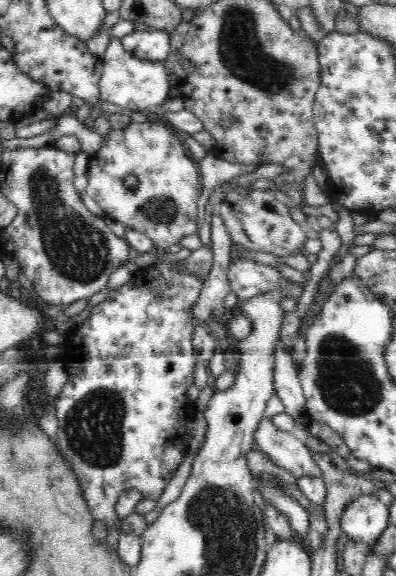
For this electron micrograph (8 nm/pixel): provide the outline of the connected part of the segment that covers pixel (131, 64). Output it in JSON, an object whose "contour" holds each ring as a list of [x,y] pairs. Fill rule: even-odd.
{"contour":[[[109,37],[109,42],[104,52],[104,56],[100,58],[103,63],[102,77],[99,81],[99,87],[101,90],[100,101],[102,102],[112,102],[116,106],[121,106],[122,108],[127,108],[128,110],[135,112],[152,112],[154,108],[162,105],[162,103],[168,98],[168,91],[170,88],[169,84],[169,74],[166,67],[164,67],[164,62],[154,62],[153,60],[142,60],[132,54],[128,54],[124,50],[123,44],[120,38]]]}

